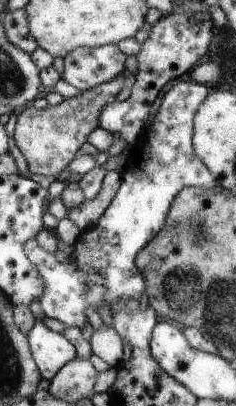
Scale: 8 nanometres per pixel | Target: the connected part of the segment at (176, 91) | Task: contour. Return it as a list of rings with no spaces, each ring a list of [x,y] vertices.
[[[176,79],[174,87],[163,97],[162,104],[156,117],[148,128],[141,131],[135,143],[132,145],[125,165],[121,170],[122,185],[116,192],[112,203],[104,211],[102,217],[94,227],[90,227],[86,233],[81,233],[80,239],[74,244],[74,250],[67,263],[56,259],[56,252],[50,253],[36,242],[36,238],[28,239],[24,243],[26,256],[39,270],[40,277],[44,279],[44,293],[40,297],[40,305],[46,318],[58,320],[68,327],[84,327],[88,323],[86,311],[88,309],[111,308],[115,301],[124,299],[137,299],[144,293],[146,278],[138,266],[138,255],[146,248],[146,245],[158,235],[164,227],[167,213],[171,209],[174,197],[184,187],[200,187],[202,189],[216,189],[219,183],[200,157],[194,155],[193,127],[194,116],[201,103],[204,103],[215,88],[207,87],[201,83],[194,83],[190,79]]]

